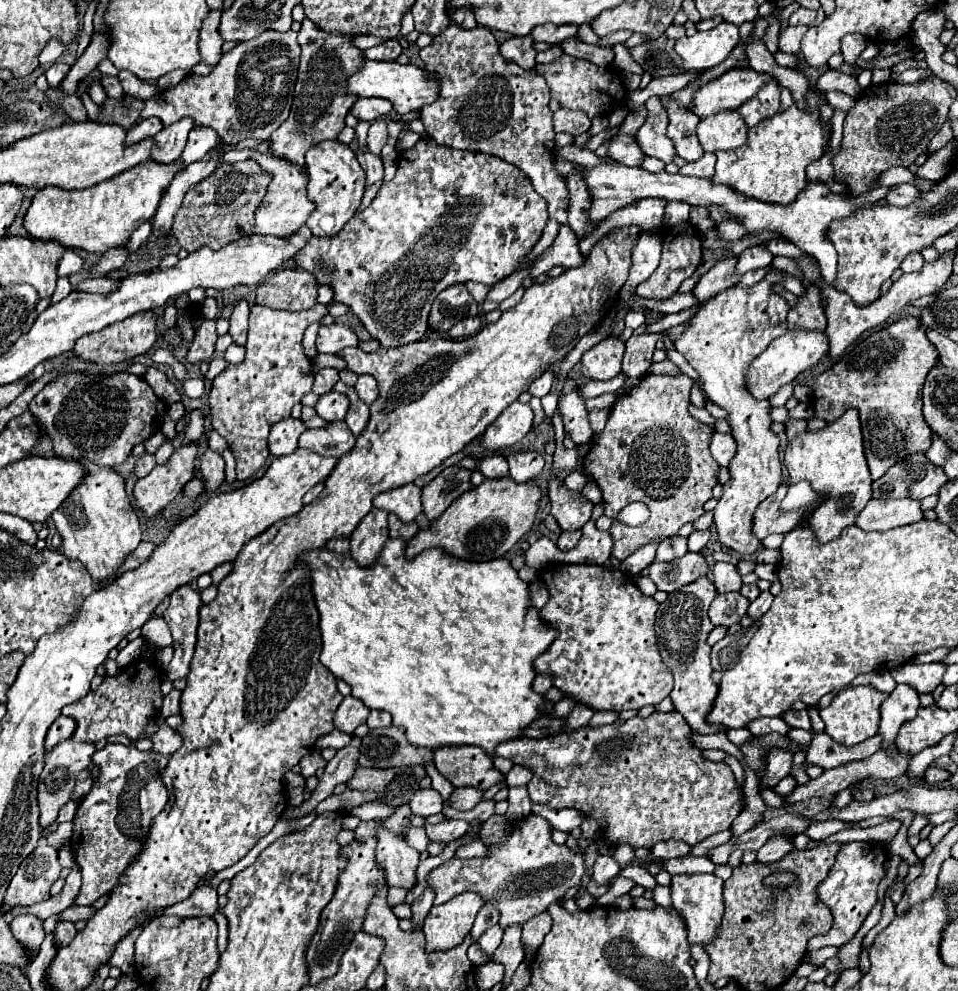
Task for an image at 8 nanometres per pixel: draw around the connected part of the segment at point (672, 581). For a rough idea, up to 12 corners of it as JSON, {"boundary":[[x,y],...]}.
{"boundary":[[699,553],[649,565],[659,591],[673,593],[707,575]]}

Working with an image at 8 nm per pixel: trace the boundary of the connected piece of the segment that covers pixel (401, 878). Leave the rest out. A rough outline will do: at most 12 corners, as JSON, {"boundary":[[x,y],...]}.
{"boundary":[[377,827],[377,867],[389,885],[411,889],[419,851]]}

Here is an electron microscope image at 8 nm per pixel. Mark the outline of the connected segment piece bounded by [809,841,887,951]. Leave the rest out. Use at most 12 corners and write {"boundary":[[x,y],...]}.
{"boundary":[[883,845],[839,849],[817,887],[835,923],[809,951],[853,939],[877,903]]}

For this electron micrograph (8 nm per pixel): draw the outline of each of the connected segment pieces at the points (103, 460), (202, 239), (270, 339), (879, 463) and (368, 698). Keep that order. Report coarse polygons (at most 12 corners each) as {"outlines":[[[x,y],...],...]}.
{"outlines":[[[131,373],[49,381],[29,411],[59,457],[123,463],[167,405]],[[219,165],[173,219],[191,253],[251,235],[271,175]],[[251,307],[245,359],[209,413],[245,481],[271,423],[311,391],[305,329],[327,315]],[[907,315],[809,381],[815,417],[859,411],[873,481],[929,449],[937,349]],[[507,559],[311,571],[321,663],[417,747],[553,709]]]}

